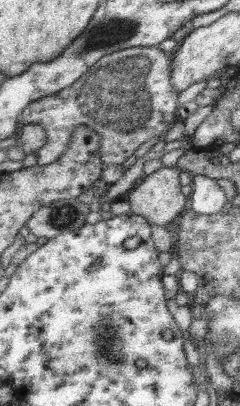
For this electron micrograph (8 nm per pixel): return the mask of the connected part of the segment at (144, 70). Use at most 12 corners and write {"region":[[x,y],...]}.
{"region":[[170,54],[102,56],[72,85],[34,100],[36,165],[58,160],[77,126],[121,165],[180,118]]}

